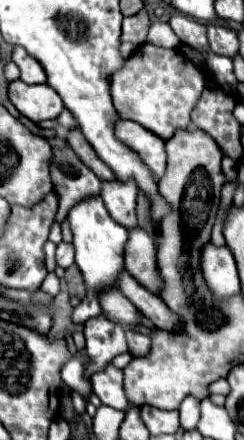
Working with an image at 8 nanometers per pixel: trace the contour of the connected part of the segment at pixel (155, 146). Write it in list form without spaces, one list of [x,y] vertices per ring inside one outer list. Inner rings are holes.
[[[122,120],[122,124],[116,124],[116,136],[122,142],[128,142],[132,150],[140,154],[140,158],[150,166],[156,178],[162,178],[166,172],[166,140],[150,132],[148,128],[142,128],[140,124],[132,120]]]

